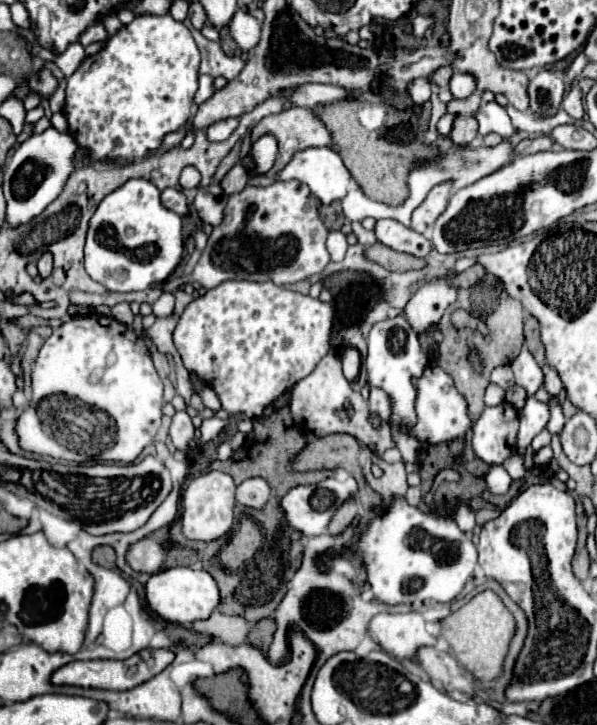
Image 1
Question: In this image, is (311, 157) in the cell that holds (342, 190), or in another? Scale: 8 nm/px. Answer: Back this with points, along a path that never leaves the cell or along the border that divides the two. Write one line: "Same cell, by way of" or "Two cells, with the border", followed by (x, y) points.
Same cell, by way of (334, 177)

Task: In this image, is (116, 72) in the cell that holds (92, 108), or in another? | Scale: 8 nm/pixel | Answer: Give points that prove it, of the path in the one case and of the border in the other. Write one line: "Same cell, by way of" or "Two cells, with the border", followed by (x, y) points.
Same cell, by way of (96, 84)

